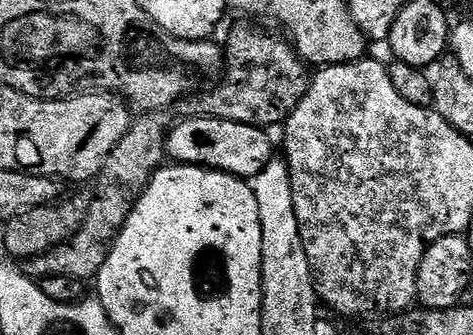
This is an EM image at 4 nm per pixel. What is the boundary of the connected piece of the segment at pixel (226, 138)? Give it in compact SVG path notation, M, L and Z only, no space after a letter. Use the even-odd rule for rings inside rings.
M185 118L176 121L171 129L167 131L167 158L172 163L185 166L205 166L209 170L220 170L234 178L250 180L269 164L273 157L271 151L271 138L266 129L241 124L233 120L221 120L220 118Z

